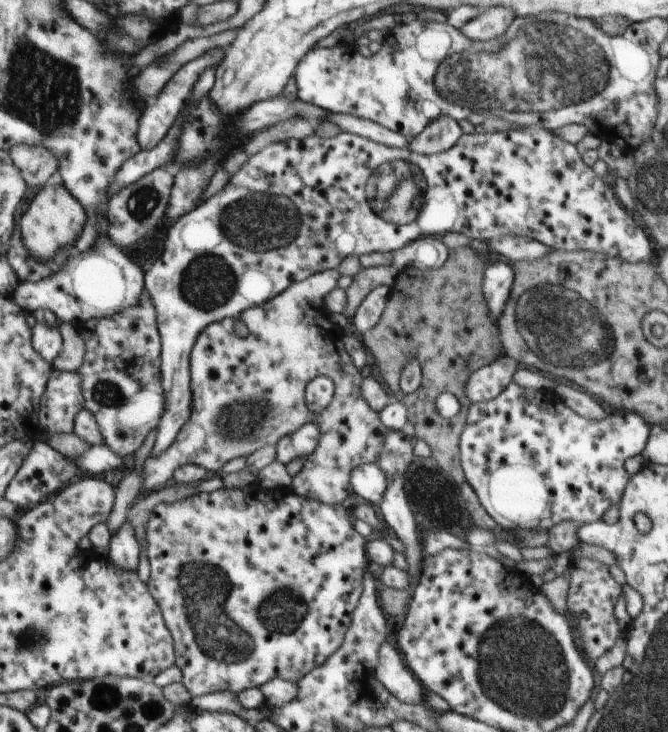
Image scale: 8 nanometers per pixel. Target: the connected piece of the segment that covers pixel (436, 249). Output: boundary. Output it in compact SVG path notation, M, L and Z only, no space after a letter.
M421 237L404 244L393 252L392 264L398 271L403 267L438 269L446 264L448 248L436 237Z

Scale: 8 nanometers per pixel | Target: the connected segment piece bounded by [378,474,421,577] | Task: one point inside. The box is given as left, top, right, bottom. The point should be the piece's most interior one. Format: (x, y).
(395, 515)

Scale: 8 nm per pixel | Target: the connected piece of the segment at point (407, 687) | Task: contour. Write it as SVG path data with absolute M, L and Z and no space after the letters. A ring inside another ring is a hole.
M385 643L381 647L381 664L376 664L377 680L387 689L389 694L397 696L402 703L417 705L419 702L419 682L413 678L413 672L405 668L399 652Z

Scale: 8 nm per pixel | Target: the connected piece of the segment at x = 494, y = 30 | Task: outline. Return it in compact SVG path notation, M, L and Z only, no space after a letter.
M483 8L475 18L464 22L458 30L471 40L485 42L500 37L514 19L509 9Z

